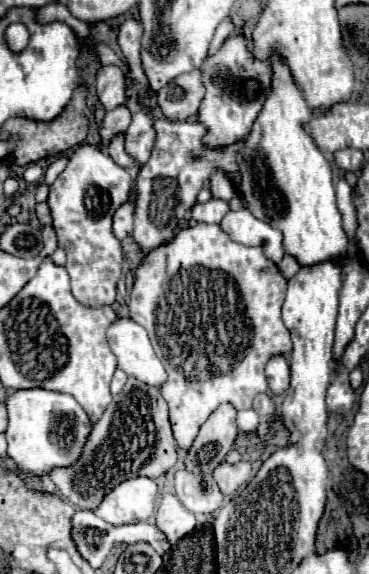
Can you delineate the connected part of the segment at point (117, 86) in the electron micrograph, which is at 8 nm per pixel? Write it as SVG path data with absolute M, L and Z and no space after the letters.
M101 67L97 73L97 97L105 111L111 111L125 101L125 81L119 67Z

